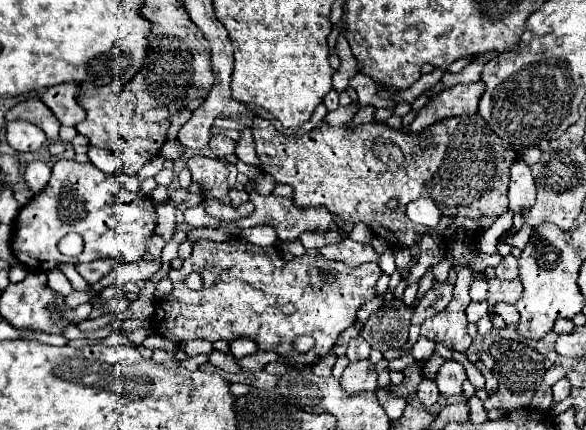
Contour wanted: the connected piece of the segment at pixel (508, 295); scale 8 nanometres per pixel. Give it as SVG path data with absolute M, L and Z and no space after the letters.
M491 279L489 281L489 291L487 291L487 301L489 309L493 309L495 303L505 301L505 303L515 303L523 295L523 285L519 285L519 279L513 281L503 281L503 279Z

